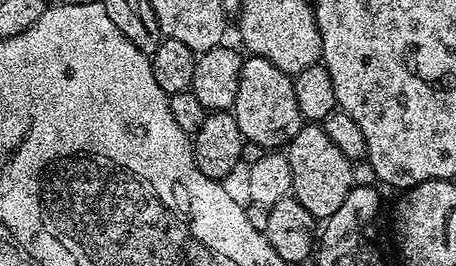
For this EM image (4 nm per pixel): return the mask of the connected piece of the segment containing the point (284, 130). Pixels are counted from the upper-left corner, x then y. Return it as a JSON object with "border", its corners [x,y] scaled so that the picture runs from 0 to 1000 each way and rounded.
{"border":[[[544,207],[529,248],[529,323],[520,323],[520,383],[511,429],[529,474],[535,526],[564,534],[588,564],[612,564],[664,485],[664,432],[651,414],[651,353],[643,353],[645,297],[599,233]]]}

